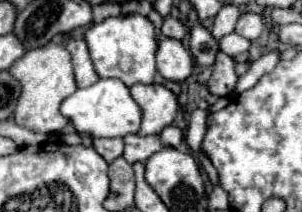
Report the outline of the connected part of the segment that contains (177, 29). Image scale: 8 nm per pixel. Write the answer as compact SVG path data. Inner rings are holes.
M164 16L164 22L162 22L162 36L170 36L170 38L178 38L178 40L182 40L184 38L184 34L186 34L186 28L184 28L184 24L178 20L178 18L174 18L174 16Z

